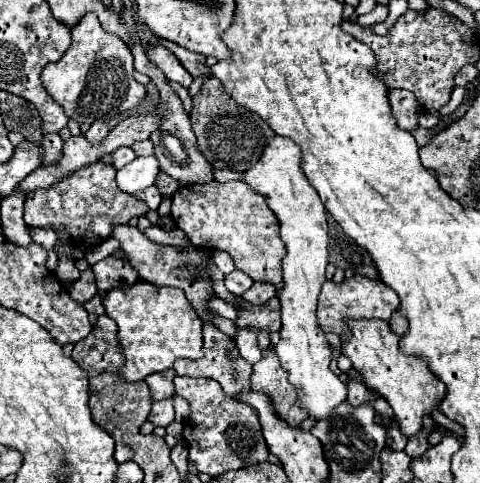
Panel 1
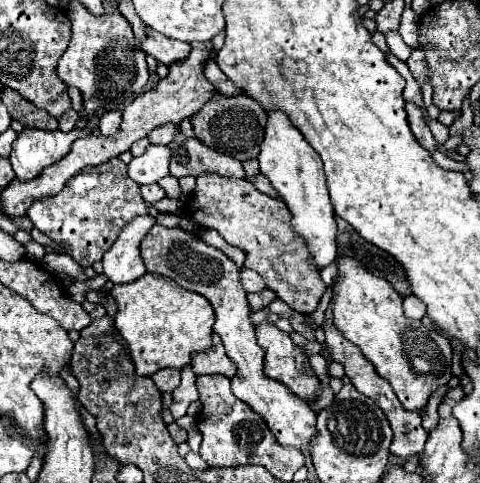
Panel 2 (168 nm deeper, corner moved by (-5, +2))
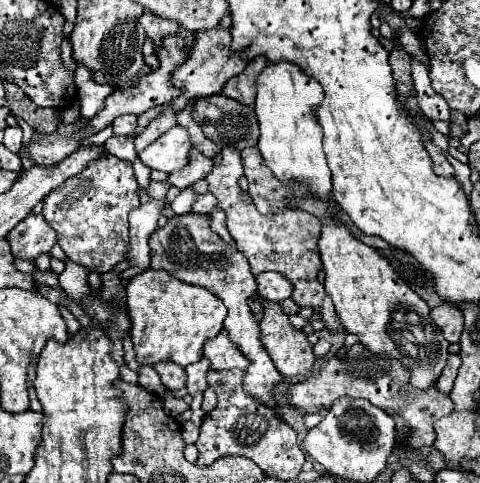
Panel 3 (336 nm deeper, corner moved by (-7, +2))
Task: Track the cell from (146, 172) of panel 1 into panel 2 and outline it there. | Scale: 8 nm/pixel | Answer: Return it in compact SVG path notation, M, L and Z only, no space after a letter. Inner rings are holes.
M150 144L142 156L132 158L132 162L128 164L128 176L140 186L152 184L168 176L168 164L170 164L170 148Z

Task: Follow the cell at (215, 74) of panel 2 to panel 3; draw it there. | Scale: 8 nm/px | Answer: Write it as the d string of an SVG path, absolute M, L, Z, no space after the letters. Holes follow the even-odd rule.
M256 56L246 70L240 76L234 76L228 82L228 90L222 90L222 94L232 96L240 104L246 104L254 108L254 98L256 98L256 74L266 66L266 56Z

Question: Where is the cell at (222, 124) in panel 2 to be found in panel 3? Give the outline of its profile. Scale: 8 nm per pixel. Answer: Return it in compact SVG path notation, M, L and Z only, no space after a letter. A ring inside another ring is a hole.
M224 94L198 98L192 118L212 142L222 146L236 146L238 150L244 150L258 142L258 120L254 110L226 98Z

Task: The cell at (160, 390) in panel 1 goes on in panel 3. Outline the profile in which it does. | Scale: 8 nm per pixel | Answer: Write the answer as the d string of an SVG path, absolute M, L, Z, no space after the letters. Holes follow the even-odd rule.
M160 362L154 366L154 370L160 374L162 384L168 390L180 390L186 386L186 372L182 366L176 366L174 362Z

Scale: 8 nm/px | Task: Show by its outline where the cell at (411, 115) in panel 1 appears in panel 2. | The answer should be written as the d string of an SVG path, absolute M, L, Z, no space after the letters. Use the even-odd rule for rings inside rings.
M406 102L406 114L408 114L408 122L410 122L410 128L416 136L416 140L426 148L426 150L434 150L434 136L428 128L428 122L424 118L424 112L420 106L416 106L414 102Z

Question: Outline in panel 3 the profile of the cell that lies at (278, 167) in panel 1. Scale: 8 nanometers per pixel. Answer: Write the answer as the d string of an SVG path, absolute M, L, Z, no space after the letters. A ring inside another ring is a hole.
M292 62L268 64L256 76L256 118L260 126L258 150L264 156L264 162L274 172L278 180L294 180L306 182L310 188L310 196L328 198L330 170L326 162L326 154L322 148L322 126L316 120L316 106L324 98L324 90L320 82L304 74Z

